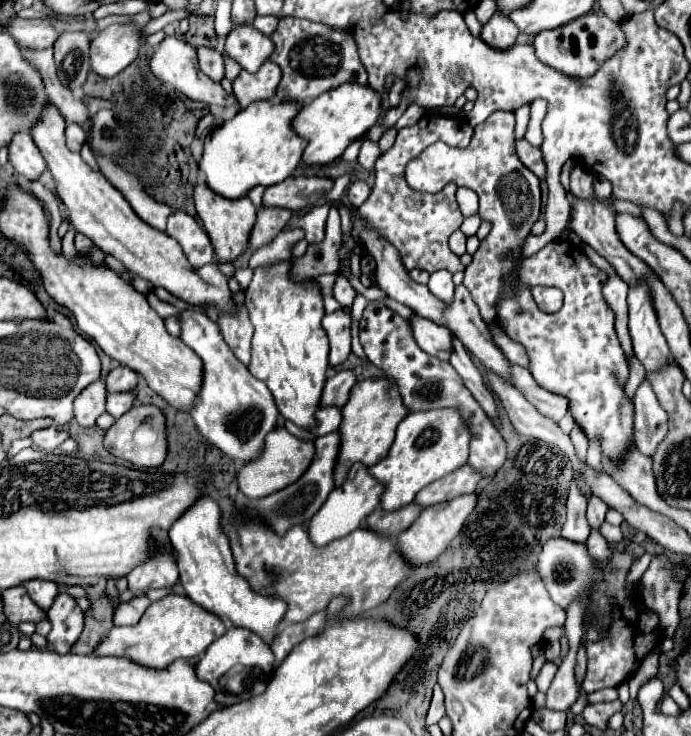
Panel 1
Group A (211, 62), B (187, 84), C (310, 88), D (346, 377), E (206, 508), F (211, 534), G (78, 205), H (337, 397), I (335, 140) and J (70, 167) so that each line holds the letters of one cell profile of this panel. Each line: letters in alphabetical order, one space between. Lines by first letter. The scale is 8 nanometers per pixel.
A
B
C
D H
E F
G J
I

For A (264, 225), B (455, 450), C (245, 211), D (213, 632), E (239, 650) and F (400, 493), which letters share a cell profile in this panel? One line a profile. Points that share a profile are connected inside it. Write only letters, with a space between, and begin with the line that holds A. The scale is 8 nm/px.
A
B F
C
D
E

